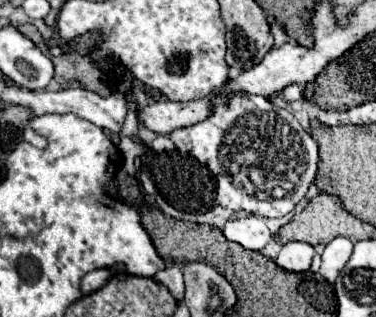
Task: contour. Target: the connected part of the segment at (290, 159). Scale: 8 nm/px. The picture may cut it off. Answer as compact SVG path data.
M241 94L235 96L227 106L215 102L215 114L211 114L205 122L175 130L169 134L169 138L175 142L177 150L189 152L215 174L217 202L231 210L245 210L249 214L267 216L267 218L285 216L305 196L309 184L315 180L317 174L319 156L313 138L301 128L301 124L291 112L275 106L263 96Z

